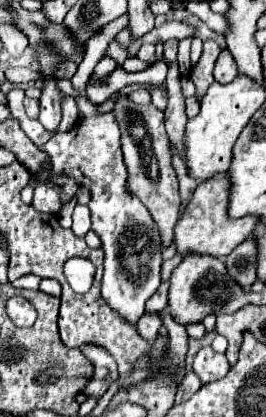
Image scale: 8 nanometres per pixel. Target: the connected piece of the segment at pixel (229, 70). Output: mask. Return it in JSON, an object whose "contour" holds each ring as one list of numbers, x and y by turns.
{"contour":[[224,49,216,61,216,67,214,67,214,79,218,83,230,83,234,77,238,75,238,67,236,67,236,61,234,57,230,55,228,49]]}

